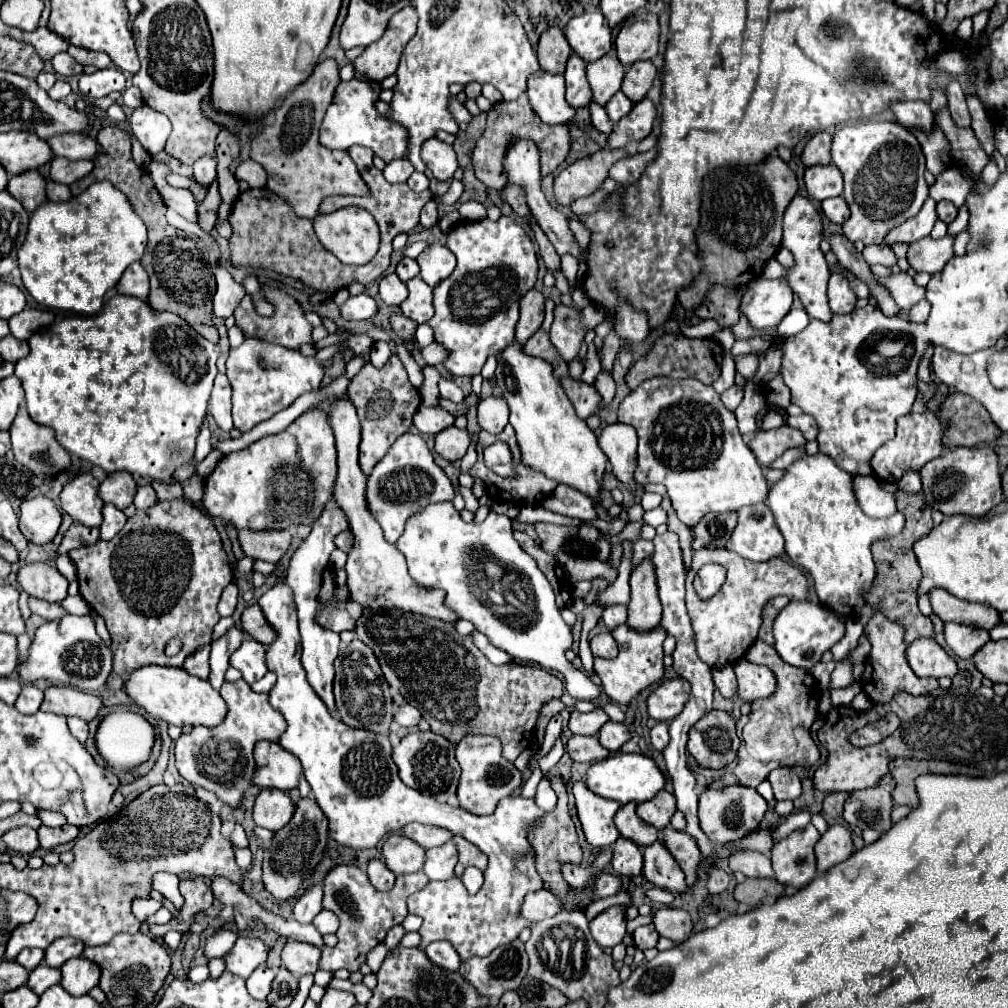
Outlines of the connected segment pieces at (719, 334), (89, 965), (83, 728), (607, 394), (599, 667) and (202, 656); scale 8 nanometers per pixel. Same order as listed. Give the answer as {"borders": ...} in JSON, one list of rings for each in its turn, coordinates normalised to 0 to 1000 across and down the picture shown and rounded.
{"borders":[[[[725,326],[709,328],[705,334],[707,334],[711,340],[715,340],[715,344],[717,344],[717,348],[719,348],[719,350],[721,350],[721,348],[727,344],[727,340],[729,340],[729,330],[727,330]]],[[[84,949],[66,953],[61,959],[61,965],[63,965],[61,977],[70,987],[86,987],[94,977],[98,977],[100,971],[100,959]]],[[[66,711],[66,717],[68,717],[70,729],[72,729],[74,733],[78,733],[80,737],[84,737],[84,735],[86,735],[86,725],[88,725],[86,717],[84,717],[82,713],[78,713],[78,711]]],[[[596,368],[592,372],[592,376],[590,376],[590,386],[598,394],[598,404],[600,404],[608,396],[608,392],[610,392],[610,378],[608,378],[608,374],[604,370]]],[[[621,619],[611,622],[607,626],[607,630],[612,636],[614,649],[606,656],[592,652],[588,664],[596,672],[598,686],[604,689],[604,693],[614,697],[614,699],[624,699],[638,684],[642,684],[644,680],[658,674],[658,644],[656,644],[656,638],[662,630],[660,630],[660,624],[656,620],[652,620],[650,624],[646,624],[642,628],[634,628]]],[[[203,640],[201,644],[195,644],[189,652],[186,652],[186,656],[182,658],[182,664],[188,670],[205,674],[207,672],[207,640]]]]}

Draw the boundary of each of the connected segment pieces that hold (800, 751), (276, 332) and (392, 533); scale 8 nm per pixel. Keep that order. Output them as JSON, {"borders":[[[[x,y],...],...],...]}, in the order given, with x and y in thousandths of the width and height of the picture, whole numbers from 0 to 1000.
{"borders":[[[[751,634],[745,640],[745,644],[739,648],[739,654],[745,656],[745,658],[763,662],[769,668],[769,672],[771,672],[771,686],[763,693],[757,693],[757,695],[751,695],[751,699],[745,699],[745,707],[743,707],[743,717],[763,719],[761,723],[751,721],[753,727],[763,725],[763,739],[741,739],[741,737],[735,737],[735,741],[733,741],[733,757],[731,757],[729,765],[727,765],[735,779],[751,781],[755,775],[761,773],[761,769],[767,763],[789,761],[789,759],[805,761],[807,757],[811,757],[813,743],[807,737],[803,723],[805,723],[807,715],[811,713],[813,691],[807,689],[811,686],[811,680],[807,678],[807,682],[805,682],[807,672],[803,670],[803,666],[797,664],[797,662],[781,660],[765,640],[761,640],[761,638]]],[[[259,283],[259,291],[263,293],[263,297],[267,301],[271,301],[273,309],[269,314],[261,314],[253,309],[253,303],[249,299],[249,293],[243,293],[241,299],[237,301],[237,305],[233,307],[233,316],[235,316],[235,322],[241,326],[243,332],[255,332],[267,340],[275,340],[275,342],[281,342],[281,344],[287,344],[287,346],[297,346],[297,340],[311,340],[309,338],[309,326],[311,322],[303,316],[303,309],[301,305],[297,303],[295,297],[291,297],[289,293],[285,293],[283,289],[275,287],[275,285],[267,285],[267,283]]],[[[402,430],[398,432],[386,445],[386,449],[370,463],[368,471],[364,471],[364,487],[362,497],[368,511],[380,525],[384,539],[394,539],[398,533],[404,515],[410,509],[416,509],[428,499],[447,497],[449,481],[441,467],[430,457],[430,451],[418,432]]]]}

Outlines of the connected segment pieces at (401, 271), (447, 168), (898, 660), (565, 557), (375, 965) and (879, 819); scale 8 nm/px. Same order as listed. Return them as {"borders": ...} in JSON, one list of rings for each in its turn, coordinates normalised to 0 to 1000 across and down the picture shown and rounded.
{"borders":[[[[400,255],[400,257],[396,259],[396,263],[394,263],[394,269],[392,269],[392,271],[396,273],[396,277],[398,277],[400,281],[404,281],[406,277],[410,277],[410,275],[414,275],[414,273],[416,273],[416,263],[414,263],[414,259],[412,259],[412,257]]],[[[432,136],[424,138],[418,146],[418,158],[422,160],[422,164],[430,170],[432,178],[441,180],[447,178],[453,164],[453,154],[449,150],[449,144],[443,144]]],[[[870,606],[858,620],[858,628],[862,630],[862,636],[864,636],[864,648],[862,648],[862,656],[858,656],[858,668],[854,672],[854,682],[866,697],[882,697],[894,686],[900,686],[902,689],[912,691],[932,682],[930,674],[912,674],[904,666],[900,652],[898,652],[900,638],[898,638],[896,620],[882,616],[880,612],[876,612],[874,606]]],[[[558,546],[552,549],[551,554],[563,568],[566,578],[571,578],[576,575],[585,576],[595,571],[601,573],[604,578],[607,578],[613,571],[612,565],[605,563],[590,554],[577,555],[564,551]]],[[[380,936],[364,945],[364,957],[368,959],[368,963],[376,963],[376,957],[380,955],[380,951],[382,951],[384,945],[386,945],[386,941]]],[[[884,769],[876,771],[874,779],[866,783],[846,785],[842,793],[838,795],[838,807],[836,813],[844,820],[852,822],[870,822],[874,826],[884,822],[884,805],[888,801],[886,795],[886,783],[888,773]]]]}

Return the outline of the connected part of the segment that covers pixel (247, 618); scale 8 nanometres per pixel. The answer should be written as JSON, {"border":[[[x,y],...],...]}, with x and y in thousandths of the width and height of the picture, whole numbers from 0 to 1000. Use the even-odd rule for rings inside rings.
{"border":[[[255,598],[249,600],[249,602],[245,602],[245,604],[241,606],[239,616],[241,616],[241,624],[243,624],[251,634],[255,634],[257,638],[267,640],[269,636],[273,636],[275,626],[265,618],[265,614],[261,612],[261,606],[259,606],[259,602],[257,602]]]}

